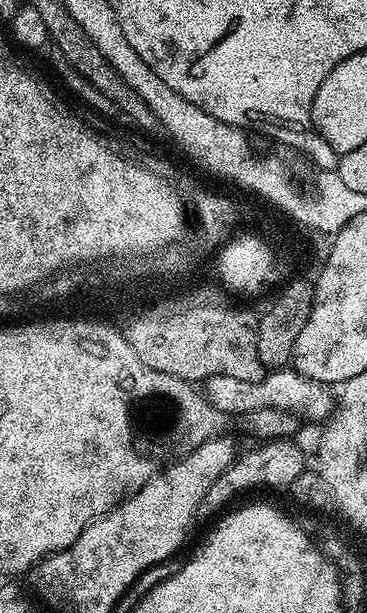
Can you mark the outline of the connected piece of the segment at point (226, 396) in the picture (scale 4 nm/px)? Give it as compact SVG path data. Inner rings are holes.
M295 369L269 370L260 383L237 381L234 377L215 375L206 380L206 398L217 411L224 412L229 417L241 415L247 417L260 407L273 407L295 413L302 412L308 419L324 421L334 410L334 391L327 383L319 383L300 375Z

